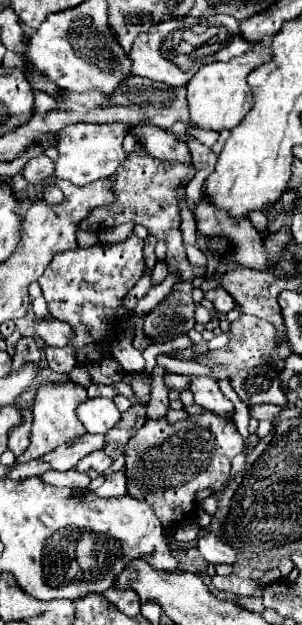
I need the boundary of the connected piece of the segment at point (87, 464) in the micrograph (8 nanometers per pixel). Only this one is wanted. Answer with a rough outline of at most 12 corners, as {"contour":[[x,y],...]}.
{"contour":[[104,451],[88,453],[74,469],[106,473],[112,459]]}

